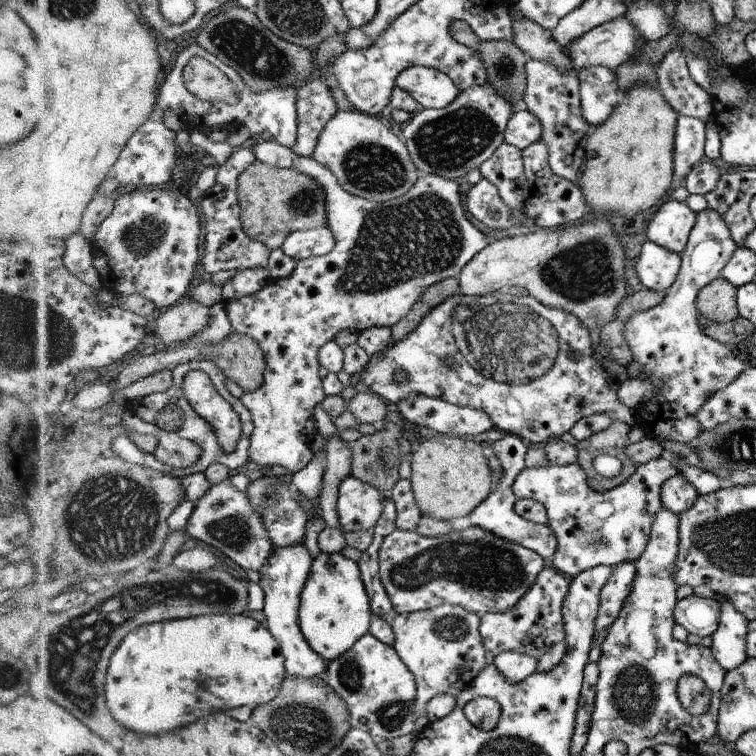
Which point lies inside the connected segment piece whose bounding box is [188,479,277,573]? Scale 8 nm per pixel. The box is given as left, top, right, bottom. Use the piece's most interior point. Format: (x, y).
(225, 518)

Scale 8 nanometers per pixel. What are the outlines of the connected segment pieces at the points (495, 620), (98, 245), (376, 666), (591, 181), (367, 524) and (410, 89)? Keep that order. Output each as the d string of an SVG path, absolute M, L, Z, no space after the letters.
M545 568L537 578L536 584L517 606L508 612L484 614L481 618L480 633L489 659L494 660L502 652L520 652L524 656L532 656L539 660L548 649L564 641L566 633L562 606L565 606L570 585L555 568Z
M147 187L119 196L112 216L100 226L92 242L94 264L104 278L104 286L119 296L143 294L159 307L171 307L189 298L202 254L202 217L198 206L178 191Z
M366 634L366 638L361 638L350 650L346 650L345 654L330 661L327 670L327 684L334 690L334 693L348 703L350 723L354 729L369 731L375 740L406 736L414 731L414 722L418 718L417 711L414 710L417 683L413 671L405 665L405 661L397 653L395 647L388 646L372 634Z
M636 86L623 94L610 118L589 136L585 164L576 185L595 214L614 212L625 221L656 206L674 177L674 132L678 112L659 88Z
M348 476L338 487L337 514L343 532L369 529L378 524L385 510L382 492L361 479Z
M410 66L398 74L395 86L413 96L425 109L442 109L458 97L454 81L442 71L426 66Z

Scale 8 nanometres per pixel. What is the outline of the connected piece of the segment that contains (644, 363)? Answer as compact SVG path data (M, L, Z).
M709 207L697 213L697 224L689 237L688 245L681 254L681 270L672 288L667 289L663 301L655 307L644 312L632 314L624 324L624 338L630 352L632 361L629 366L640 368L640 380L660 382L658 392L633 409L636 425L642 428L645 437L662 440L674 440L682 444L692 445L694 438L701 434L704 427L697 418L697 414L705 406L708 398L715 396L718 390L725 389L731 382L737 380L746 365L738 354L730 350L729 345L710 338L700 329L697 312L697 296L704 285L710 284L721 276L720 272L729 264L736 248L739 246L732 240L732 236L722 216Z

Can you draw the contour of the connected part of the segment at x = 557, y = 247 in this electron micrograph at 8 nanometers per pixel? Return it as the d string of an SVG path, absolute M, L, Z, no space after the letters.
M606 218L598 220L583 219L577 224L572 224L558 230L540 230L528 232L512 238L504 238L482 249L464 269L459 277L459 294L462 295L487 295L506 291L513 286L528 290L538 302L546 306L566 310L581 319L588 330L602 328L616 318L620 302L626 298L626 282L624 282L624 248L620 244L618 234Z

